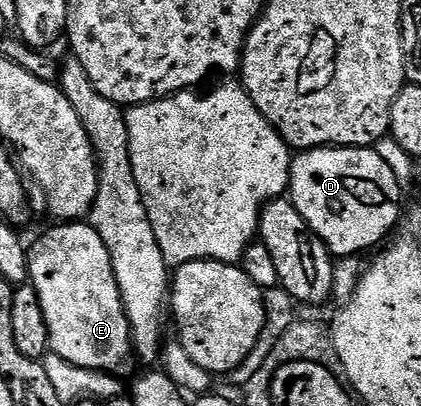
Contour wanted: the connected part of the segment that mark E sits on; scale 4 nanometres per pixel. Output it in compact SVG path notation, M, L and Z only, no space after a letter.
M59 223L52 233L47 233L39 242L36 243L34 252L29 257L29 281L39 296L39 301L43 305L45 311L45 319L49 327L49 335L51 336L51 349L56 358L68 361L70 365L76 365L78 369L93 369L96 371L116 371L127 361L127 356L133 353L133 336L131 334L131 325L127 321L127 312L123 309L123 300L119 294L117 287L117 279L113 275L113 267L111 266L111 256L105 247L105 243L101 239L101 235L97 235L97 231L85 223Z

